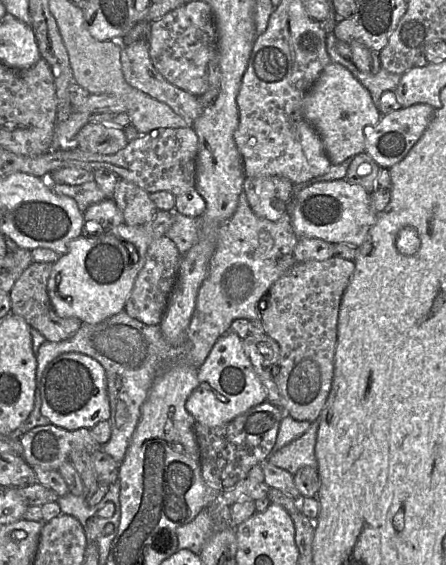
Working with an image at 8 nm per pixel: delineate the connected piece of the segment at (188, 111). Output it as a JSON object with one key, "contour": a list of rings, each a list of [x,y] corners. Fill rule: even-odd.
{"contour":[[[138,40],[130,45],[121,46],[120,61],[123,76],[131,87],[167,104],[175,113],[183,117],[188,125],[193,125],[201,113],[199,98],[169,83],[155,69],[149,56],[149,42]]]}

